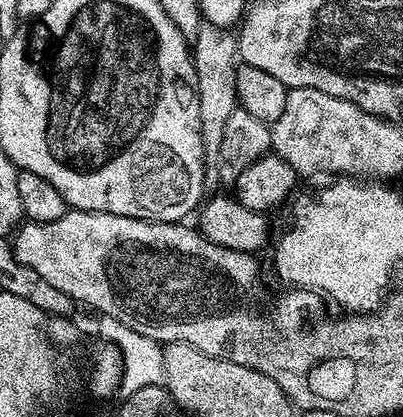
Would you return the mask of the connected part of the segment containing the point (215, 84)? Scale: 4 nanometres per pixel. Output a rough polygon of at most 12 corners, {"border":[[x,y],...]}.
{"border":[[202,23],[191,41],[206,158],[237,103],[237,38]]}

